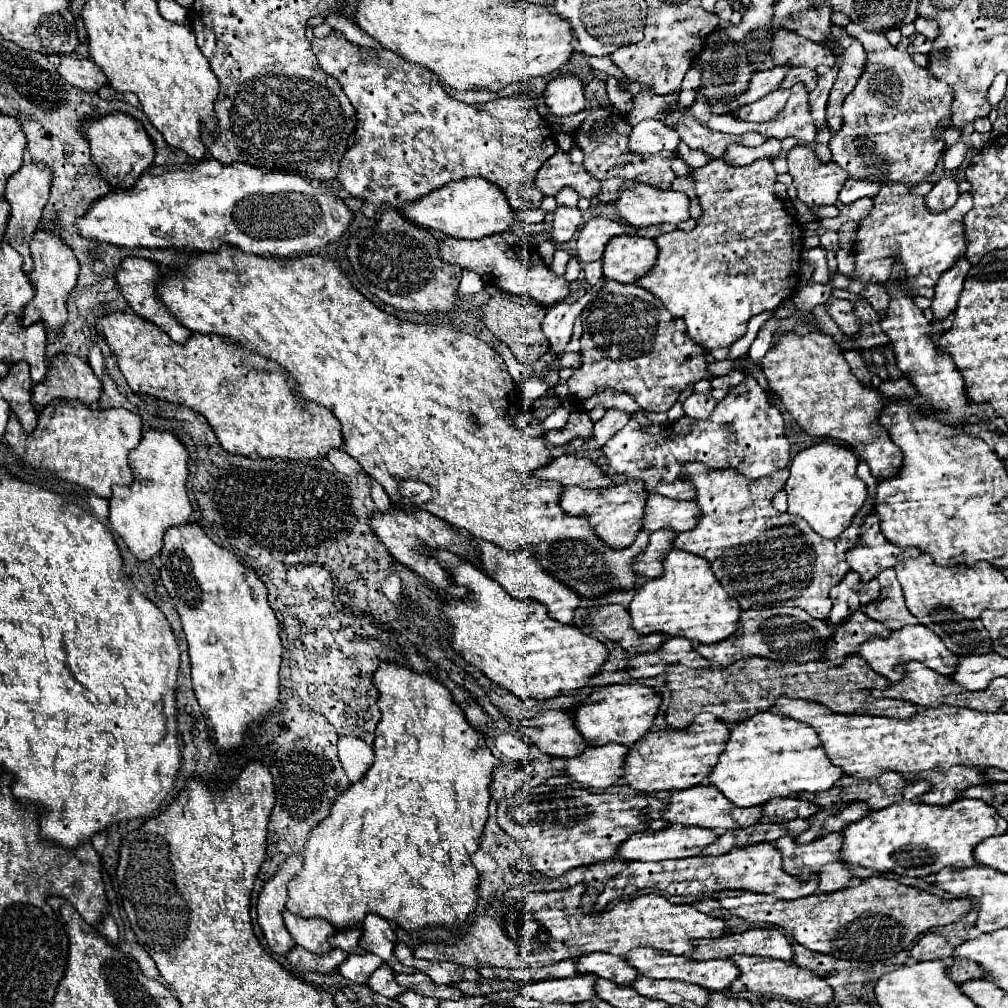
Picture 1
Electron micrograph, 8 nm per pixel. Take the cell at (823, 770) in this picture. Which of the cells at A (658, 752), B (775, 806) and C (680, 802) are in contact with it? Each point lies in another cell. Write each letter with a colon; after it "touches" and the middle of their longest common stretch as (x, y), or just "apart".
A: touches (718, 756)
B: touches (778, 796)
C: touches (730, 800)

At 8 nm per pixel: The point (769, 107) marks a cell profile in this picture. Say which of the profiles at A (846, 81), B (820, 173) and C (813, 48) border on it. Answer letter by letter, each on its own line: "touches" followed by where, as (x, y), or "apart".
A: apart
B: apart
C: apart

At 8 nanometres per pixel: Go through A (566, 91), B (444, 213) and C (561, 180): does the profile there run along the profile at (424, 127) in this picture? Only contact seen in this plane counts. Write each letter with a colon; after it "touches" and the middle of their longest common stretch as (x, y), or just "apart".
A: touches (545, 87)
B: touches (465, 179)
C: touches (538, 169)

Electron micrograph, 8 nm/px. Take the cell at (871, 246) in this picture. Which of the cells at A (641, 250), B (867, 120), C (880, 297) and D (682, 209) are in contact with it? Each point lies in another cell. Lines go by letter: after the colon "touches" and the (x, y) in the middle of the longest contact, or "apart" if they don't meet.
A: apart
B: touches (897, 183)
C: touches (876, 283)
D: apart

